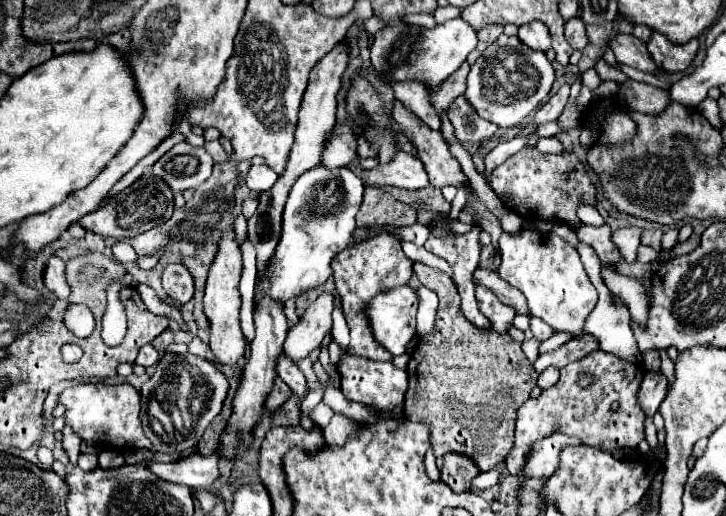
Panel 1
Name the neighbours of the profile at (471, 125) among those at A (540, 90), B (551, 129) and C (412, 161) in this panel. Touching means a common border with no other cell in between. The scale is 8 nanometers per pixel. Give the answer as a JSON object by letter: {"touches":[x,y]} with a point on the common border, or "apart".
{"A":{"touches":[478,112]},"B":"apart","C":"apart"}

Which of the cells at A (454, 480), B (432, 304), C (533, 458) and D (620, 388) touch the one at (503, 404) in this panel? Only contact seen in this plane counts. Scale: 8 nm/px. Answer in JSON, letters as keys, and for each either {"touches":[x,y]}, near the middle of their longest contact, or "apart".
{"A":{"touches":[467,454]},"B":{"touches":[436,312]},"C":"apart","D":{"touches":[515,428]}}

